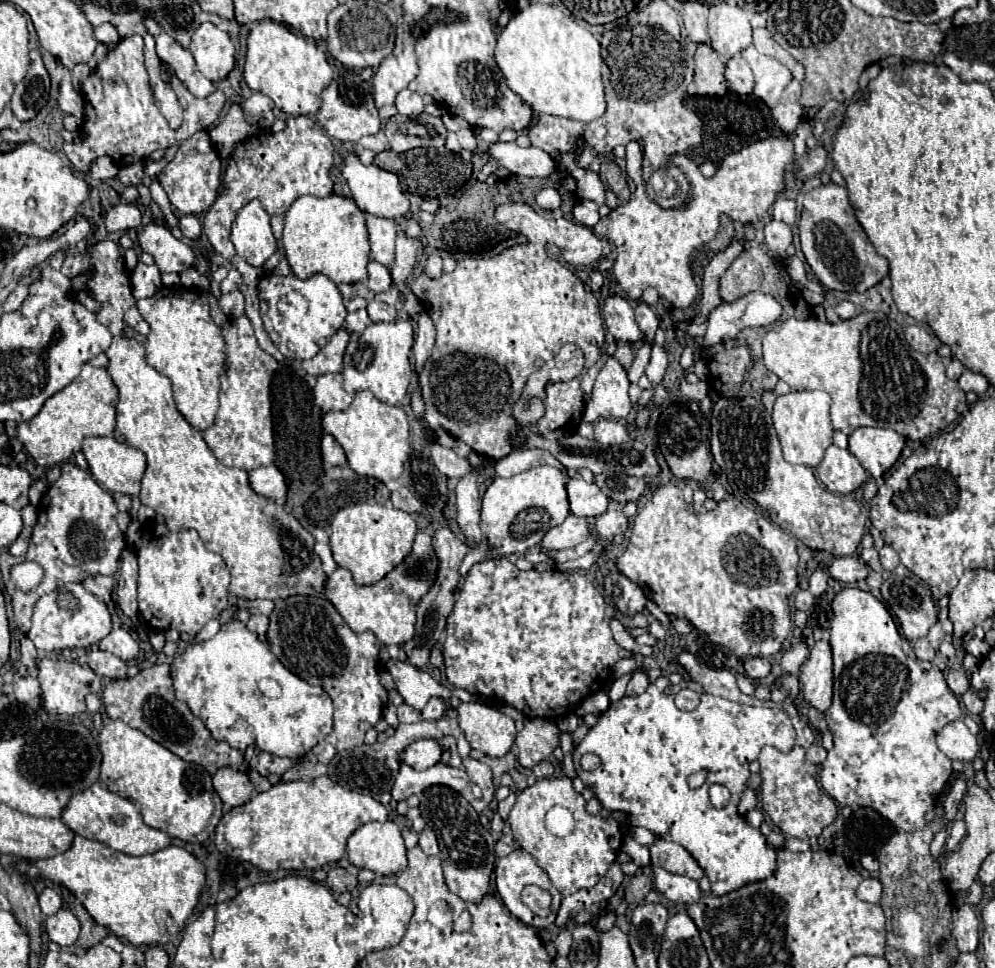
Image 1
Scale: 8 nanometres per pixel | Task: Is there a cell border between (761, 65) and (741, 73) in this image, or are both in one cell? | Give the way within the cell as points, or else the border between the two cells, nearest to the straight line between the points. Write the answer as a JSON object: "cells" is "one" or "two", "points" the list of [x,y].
{"cells":"two","points":[[740,53],[740,55],[742,55],[742,57],[748,62],[748,65],[751,67],[752,71]]}

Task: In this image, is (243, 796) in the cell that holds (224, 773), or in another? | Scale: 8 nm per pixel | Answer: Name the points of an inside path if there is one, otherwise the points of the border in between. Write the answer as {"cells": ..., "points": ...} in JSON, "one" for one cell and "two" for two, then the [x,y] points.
{"cells":"one","points":[[238,780]]}

